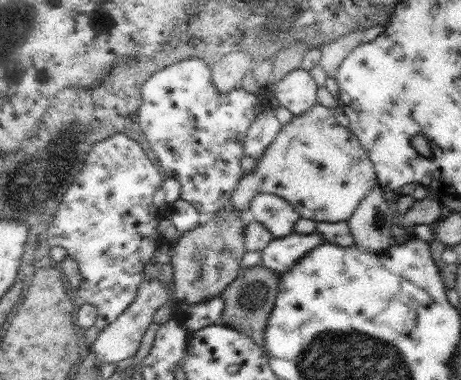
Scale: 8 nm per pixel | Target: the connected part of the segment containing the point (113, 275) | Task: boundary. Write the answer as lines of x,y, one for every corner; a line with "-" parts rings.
127,136
119,140
105,140
103,148
107,150
97,150
97,146
93,146
93,152
87,156
87,166
83,166
75,182
71,182
59,204
59,210
55,212
53,223
47,230
47,242
51,248
63,247
67,249
68,256
76,260
82,277
81,285
76,291
87,304
94,305
97,309
94,325
99,331
115,322
135,301
137,289
144,280
145,264
151,261
155,250
162,243
157,226
164,217
162,210
154,204
155,191
162,186
164,175
152,155

